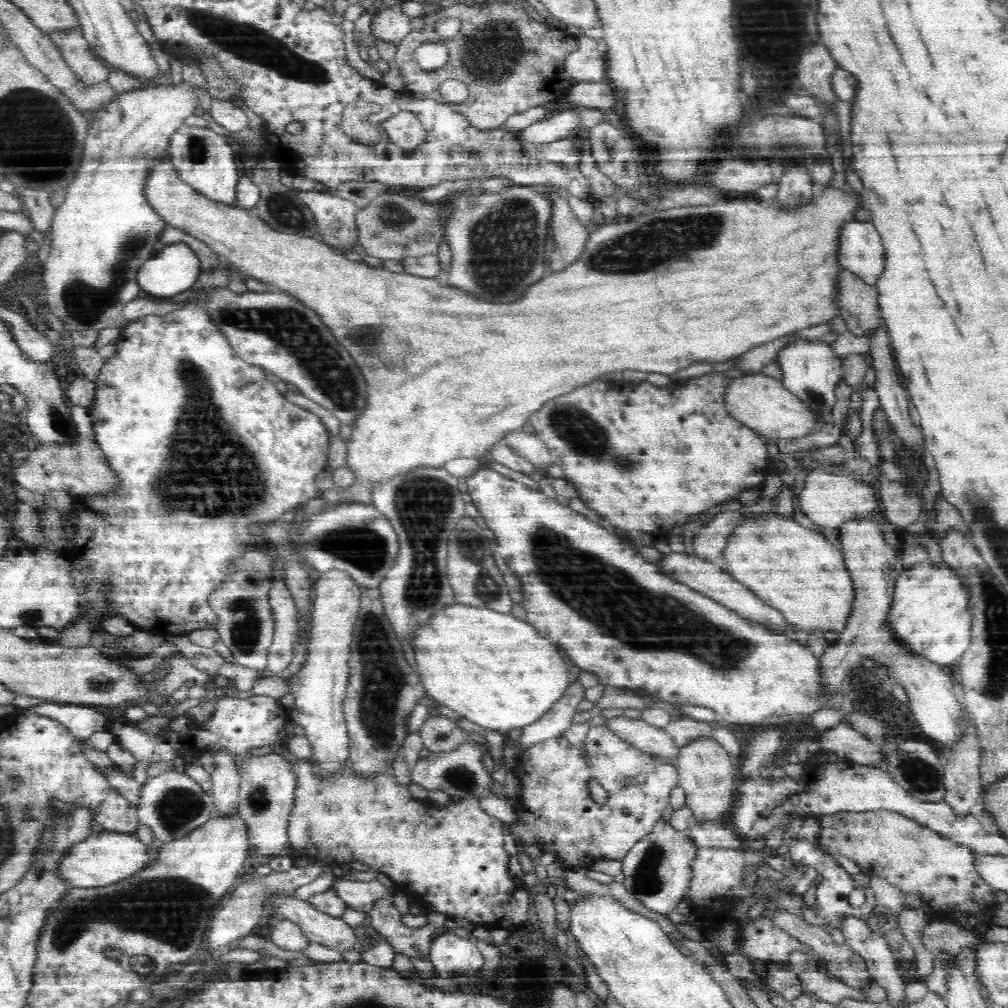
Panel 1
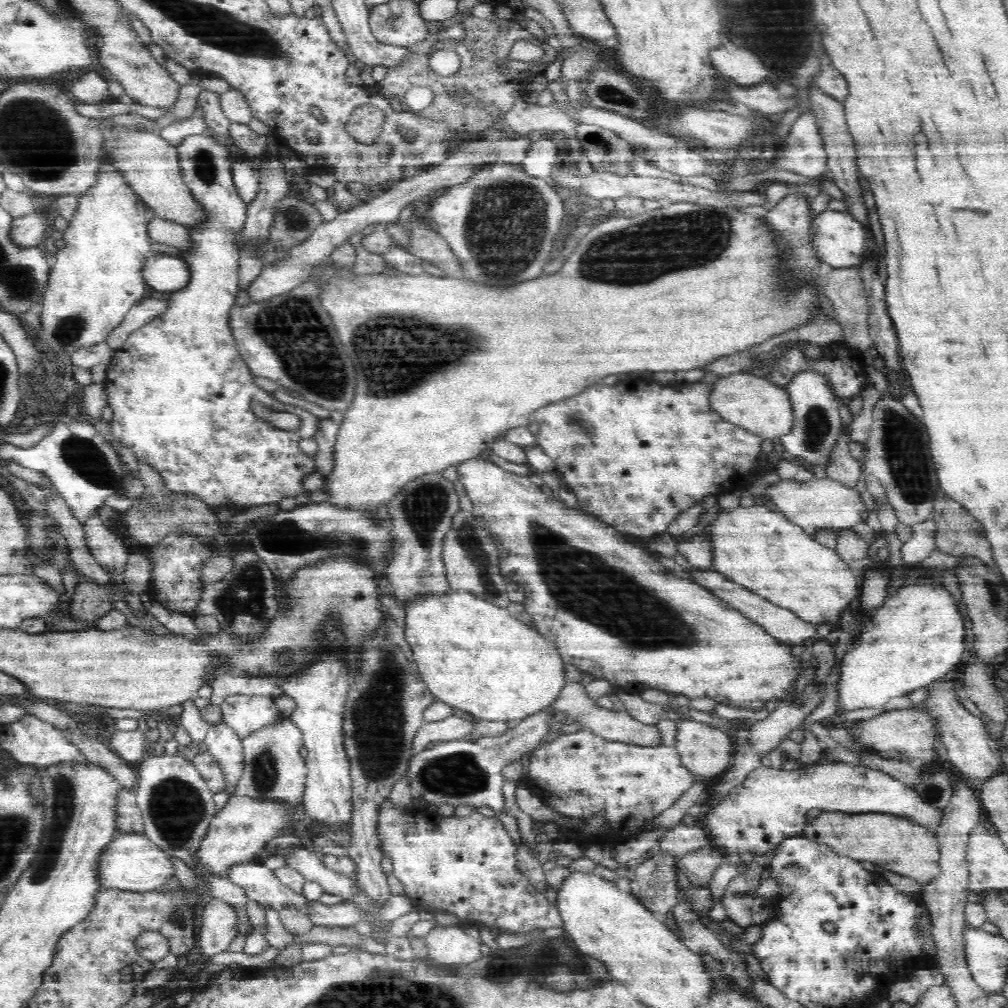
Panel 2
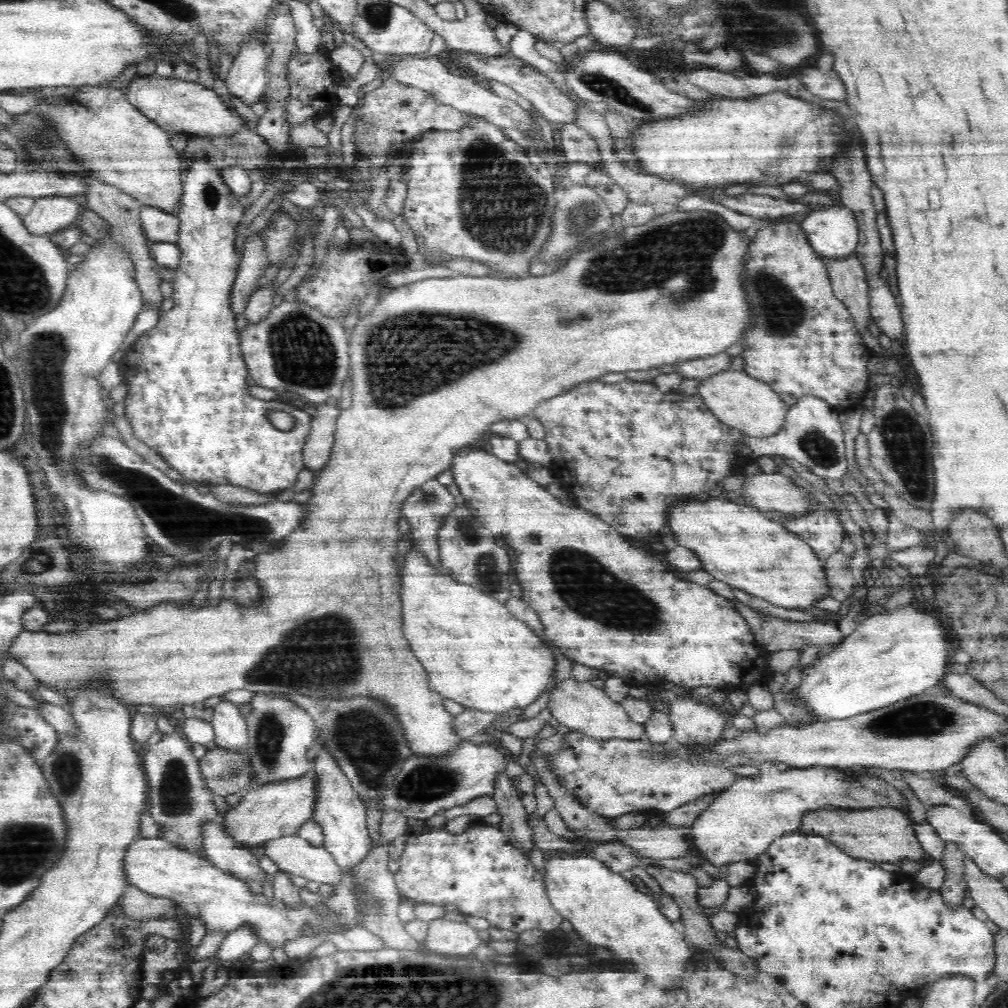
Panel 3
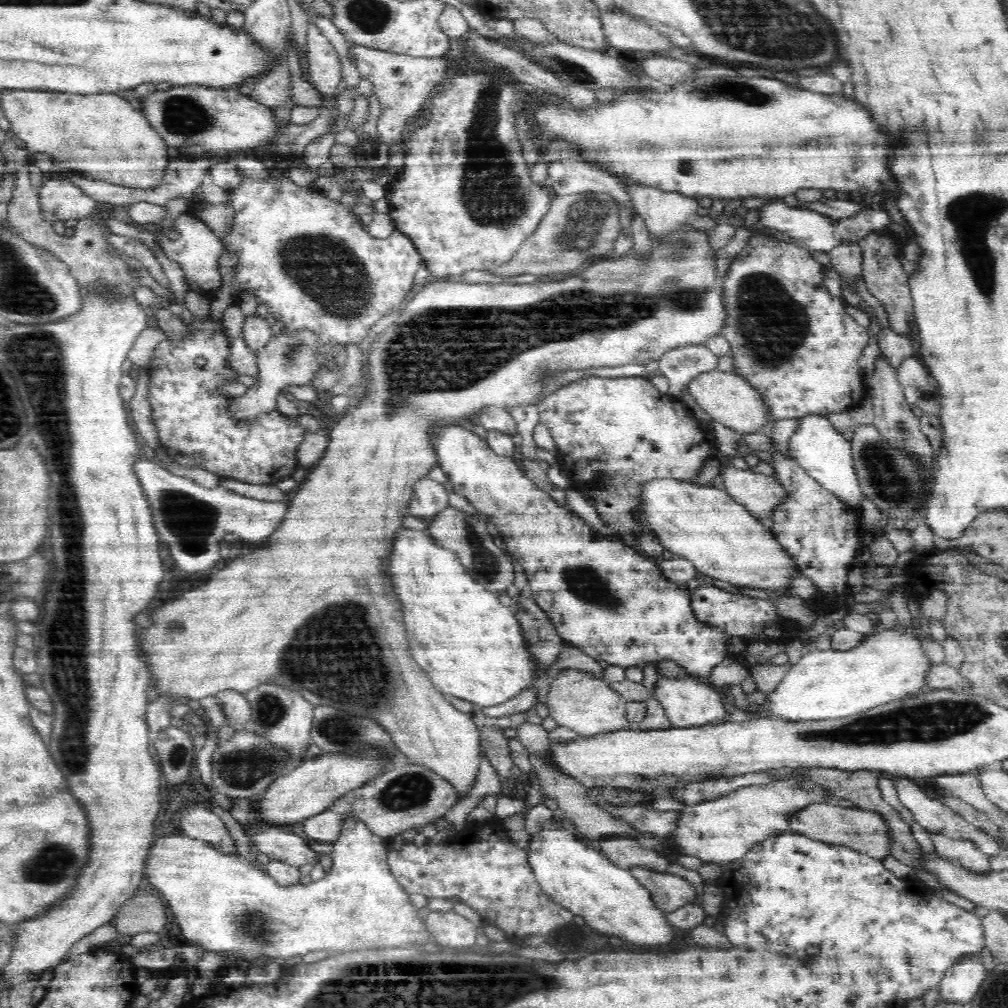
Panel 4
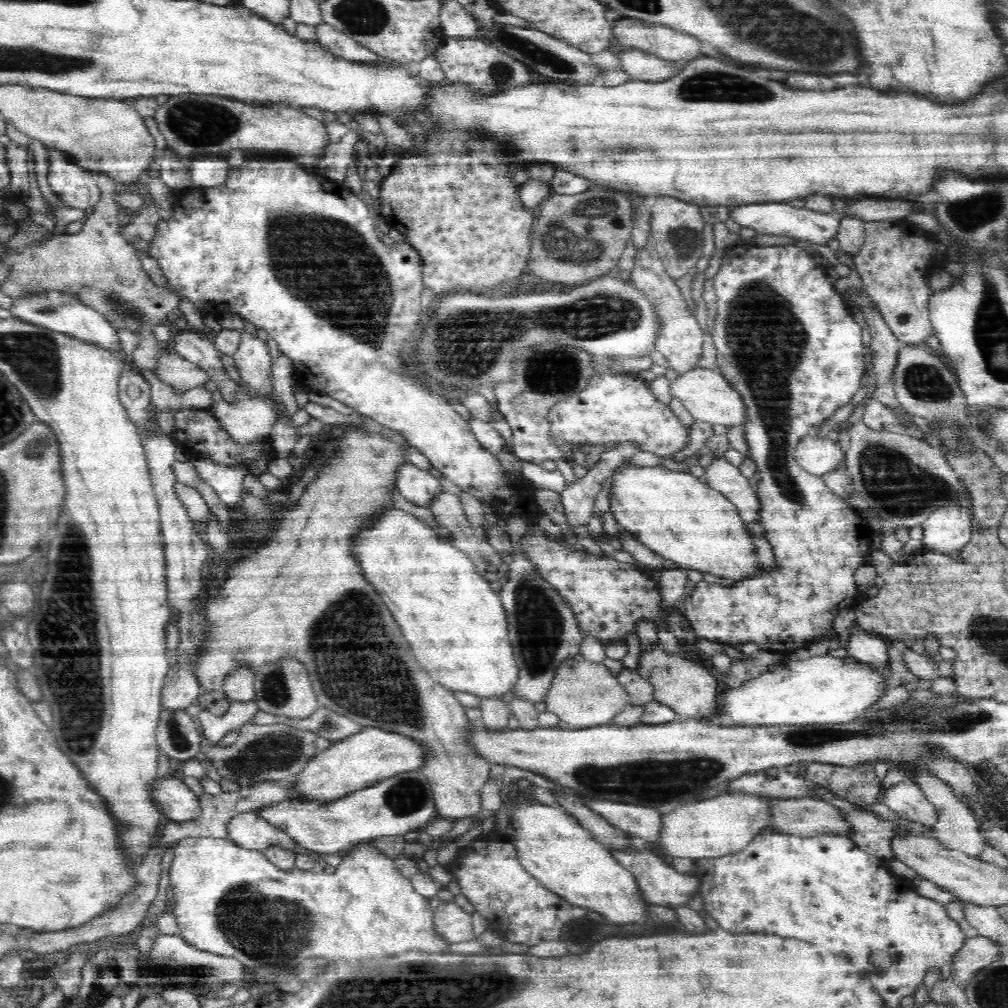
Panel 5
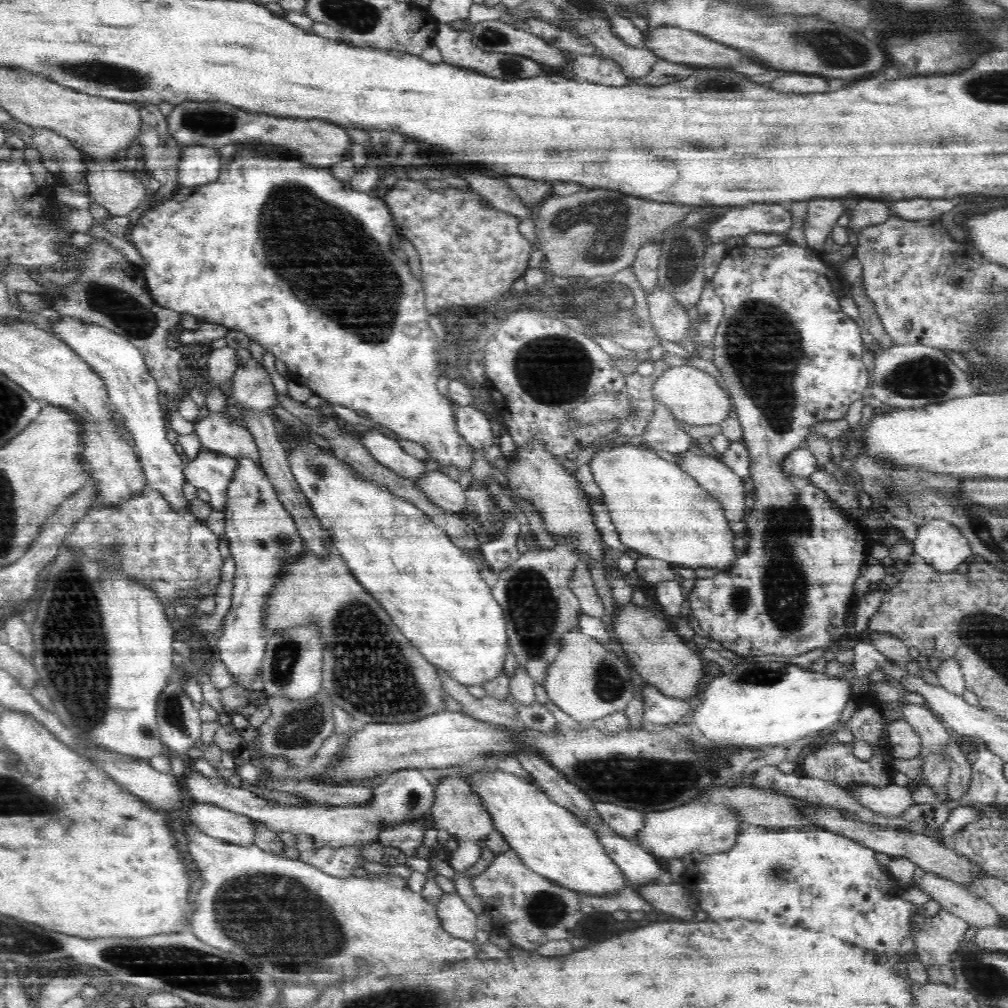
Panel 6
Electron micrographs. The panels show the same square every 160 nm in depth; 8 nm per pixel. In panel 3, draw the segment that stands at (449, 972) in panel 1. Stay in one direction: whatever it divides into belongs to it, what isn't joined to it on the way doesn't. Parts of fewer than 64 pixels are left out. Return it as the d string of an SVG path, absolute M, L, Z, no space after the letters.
M442 918L427 923L429 925L424 943L428 950L437 955L472 957L474 949L484 943L478 936L478 931L472 929L465 921Z

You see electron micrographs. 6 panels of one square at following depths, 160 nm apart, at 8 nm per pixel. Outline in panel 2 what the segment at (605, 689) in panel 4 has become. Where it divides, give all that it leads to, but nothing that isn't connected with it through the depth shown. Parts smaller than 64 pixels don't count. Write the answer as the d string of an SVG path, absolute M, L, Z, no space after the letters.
M568 680L560 693L559 700L553 706L556 706L560 713L567 714L568 718L583 725L583 728L590 728L596 735L604 739L619 741L640 748L660 748L660 746L663 746L662 733L660 733L658 726L643 724L630 716L627 711L613 712L612 710L600 708L586 696L586 691L584 691L584 687L580 682Z

